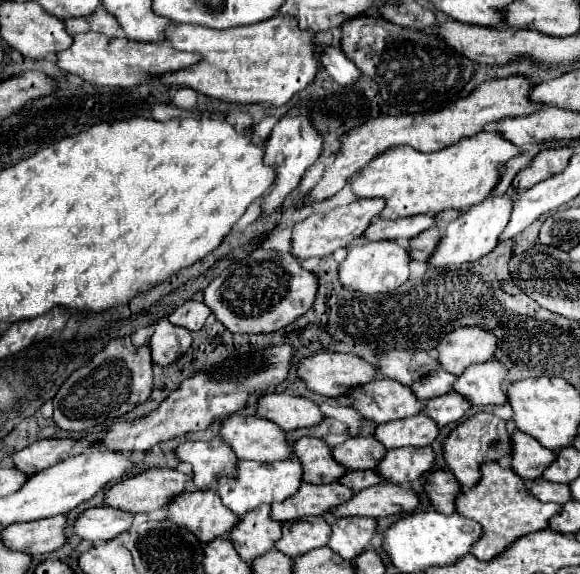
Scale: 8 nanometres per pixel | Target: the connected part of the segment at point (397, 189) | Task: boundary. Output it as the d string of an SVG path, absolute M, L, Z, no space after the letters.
M482 130L430 154L410 146L398 146L386 150L364 166L350 186L360 198L386 198L386 208L380 216L388 220L414 214L438 214L448 208L464 210L492 194L494 186L500 182L502 166L508 158L518 156L518 152L520 148L514 148L514 144L502 138L496 130Z

